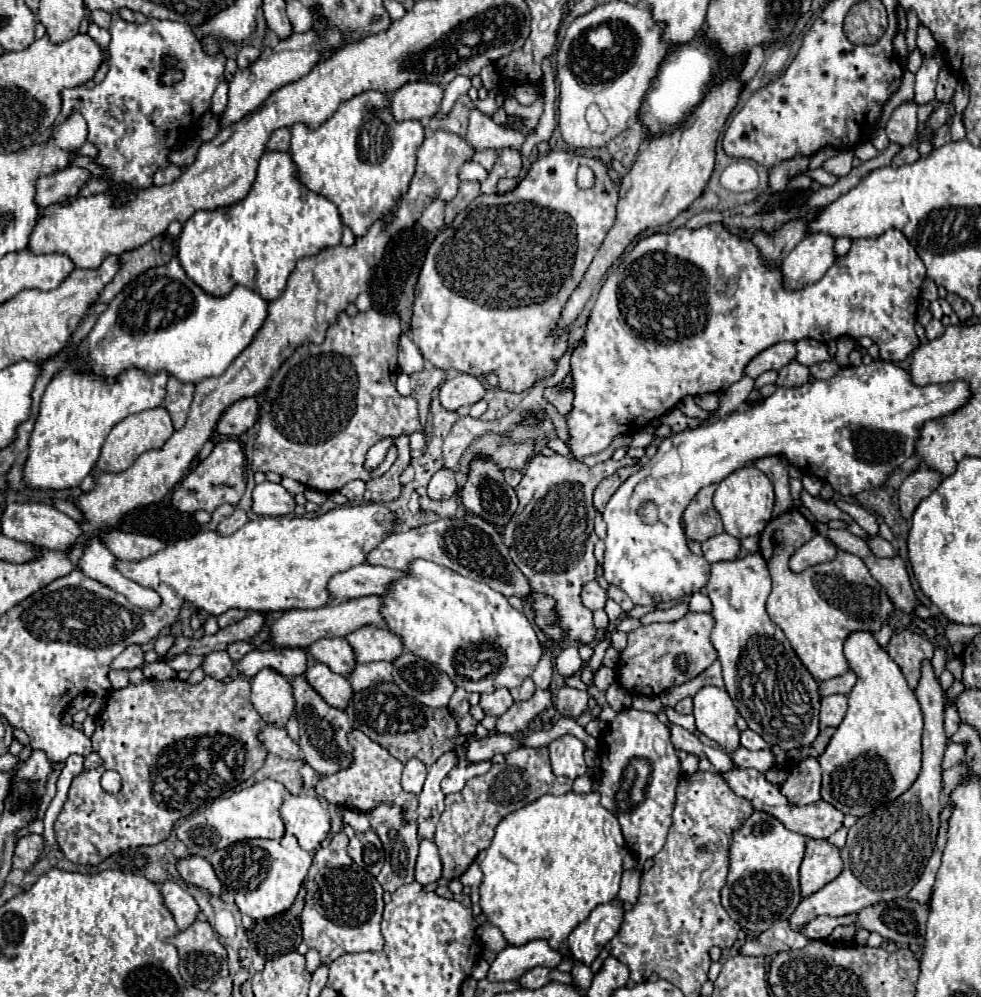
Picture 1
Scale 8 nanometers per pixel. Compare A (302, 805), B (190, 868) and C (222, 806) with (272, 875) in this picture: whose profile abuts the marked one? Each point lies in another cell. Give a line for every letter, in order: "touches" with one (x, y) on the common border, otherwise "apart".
A: touches (298, 842)
B: touches (215, 873)
C: touches (245, 839)

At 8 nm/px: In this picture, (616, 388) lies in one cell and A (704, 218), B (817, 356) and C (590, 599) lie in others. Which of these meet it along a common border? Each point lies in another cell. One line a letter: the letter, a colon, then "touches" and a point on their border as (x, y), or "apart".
A: touches (700, 227)
B: touches (811, 339)
C: apart

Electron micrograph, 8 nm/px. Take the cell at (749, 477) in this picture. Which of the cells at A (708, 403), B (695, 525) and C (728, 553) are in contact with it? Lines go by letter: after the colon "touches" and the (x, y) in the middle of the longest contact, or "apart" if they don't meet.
A: apart
B: touches (716, 509)
C: touches (732, 535)

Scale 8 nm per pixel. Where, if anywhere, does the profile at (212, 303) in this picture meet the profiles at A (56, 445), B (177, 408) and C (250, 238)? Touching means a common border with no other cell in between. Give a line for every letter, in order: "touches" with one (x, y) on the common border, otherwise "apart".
A: touches (119, 376)
B: touches (181, 381)
C: touches (211, 294)

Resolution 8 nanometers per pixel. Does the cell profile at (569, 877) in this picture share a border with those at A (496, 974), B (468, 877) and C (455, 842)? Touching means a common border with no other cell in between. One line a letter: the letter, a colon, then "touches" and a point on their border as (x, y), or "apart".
A: touches (536, 939)
B: touches (482, 876)
C: touches (519, 809)

